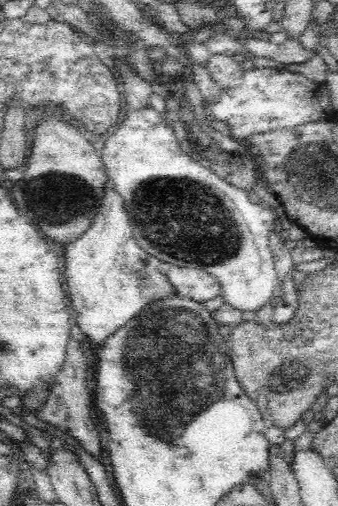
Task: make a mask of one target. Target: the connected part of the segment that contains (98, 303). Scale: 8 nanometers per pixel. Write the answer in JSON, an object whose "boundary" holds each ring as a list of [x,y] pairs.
{"boundary":[[[107,180],[108,194],[93,227],[73,244],[65,246],[65,268],[76,334],[95,348],[107,346],[109,338],[143,314],[151,304],[173,298],[173,283],[161,270],[161,259],[145,252],[135,240],[125,204]]]}

